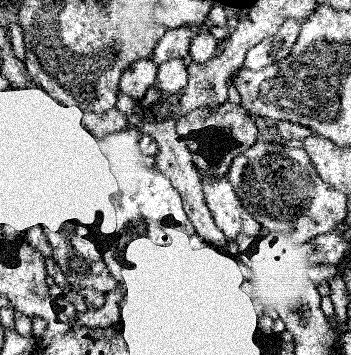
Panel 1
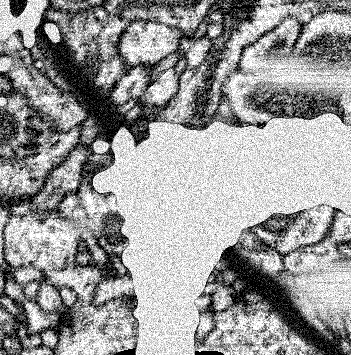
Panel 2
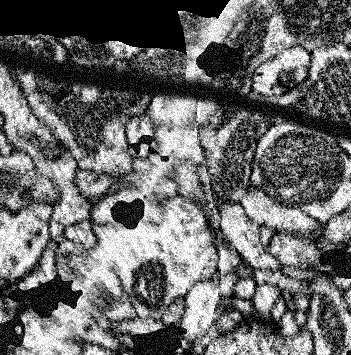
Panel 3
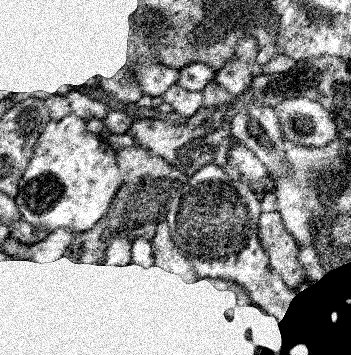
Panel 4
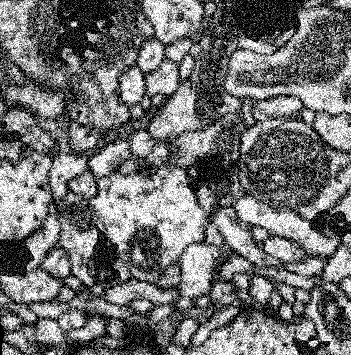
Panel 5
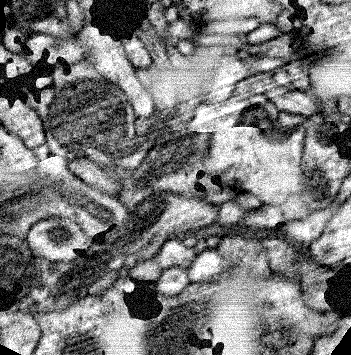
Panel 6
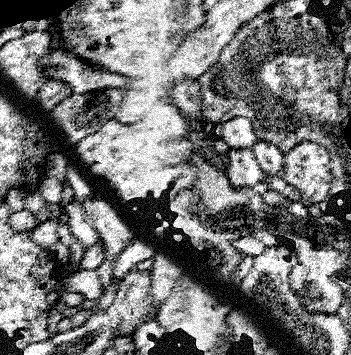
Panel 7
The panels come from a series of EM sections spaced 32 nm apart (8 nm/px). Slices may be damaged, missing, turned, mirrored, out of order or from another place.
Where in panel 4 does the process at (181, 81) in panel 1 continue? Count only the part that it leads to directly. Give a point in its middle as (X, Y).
(187, 104)

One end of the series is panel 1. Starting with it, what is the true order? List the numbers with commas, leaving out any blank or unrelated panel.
1, 2, 7, 3, 5, 6, 4

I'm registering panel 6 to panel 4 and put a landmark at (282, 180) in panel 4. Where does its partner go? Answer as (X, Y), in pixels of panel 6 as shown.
(62, 175)

